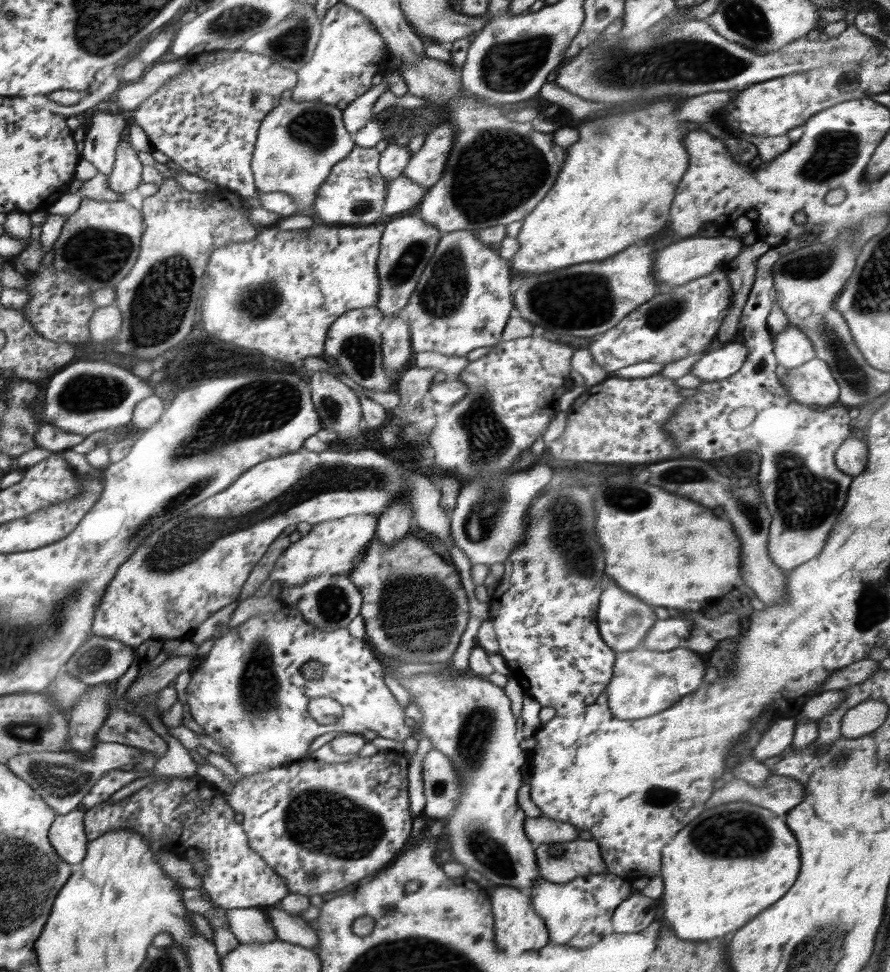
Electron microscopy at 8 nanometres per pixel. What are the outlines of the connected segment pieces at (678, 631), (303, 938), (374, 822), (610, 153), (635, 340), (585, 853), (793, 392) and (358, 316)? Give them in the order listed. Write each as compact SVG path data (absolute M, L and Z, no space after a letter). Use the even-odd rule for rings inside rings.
M658 618L650 632L642 639L642 646L648 650L670 651L673 648L683 646L686 636L690 634L690 622L680 618Z
M270 905L263 907L277 933L277 939L304 948L316 948L320 944L318 934L306 920L298 915L286 913L280 906Z
M396 750L378 751L370 757L357 757L344 763L323 763L304 758L286 766L256 772L244 778L237 778L232 792L225 794L226 801L239 816L244 827L250 848L256 851L274 872L281 876L291 893L307 896L326 894L326 890L342 890L344 886L362 881L364 876L380 871L388 866L409 843L412 834L413 818L410 813L410 798L407 793L406 778L410 764L405 752ZM300 846L308 852L322 852L336 858L364 860L360 876L354 878L322 878L324 882L312 882L312 878L292 878L286 858L290 848Z
M664 97L664 102L654 102L650 104L648 108L642 108L640 110L632 110L632 112L624 112L624 114L614 114L614 116L606 116L606 118L594 119L594 122L585 121L578 128L578 142L574 142L572 146L567 148L566 160L564 166L560 169L558 178L554 182L554 186L550 188L548 194L536 205L536 208L526 216L524 222L522 222L522 228L516 240L520 244L520 249L514 253L514 257L510 259L510 266L514 270L518 270L521 274L542 274L544 272L559 271L566 266L572 266L572 264L580 264L580 262L592 262L592 260L604 260L608 256L614 256L618 252L622 252L626 246L638 242L638 240L644 240L644 238L650 238L654 236L658 230L664 228L664 224L668 221L670 214L670 204L672 204L672 198L676 194L676 186L680 184L686 169L690 162L688 158L688 152L686 152L686 146L682 146L682 136L689 132L688 130L682 130L680 124L684 124L682 120L686 120L681 112L681 100L684 98L676 97Z
M722 264L710 274L698 276L668 292L661 292L630 312L614 328L593 337L586 347L594 362L602 370L613 372L644 360L665 366L686 356L709 350L730 305L732 286L726 278L728 265Z
M594 839L548 842L535 847L538 875L556 884L578 876L605 872L606 865Z
M818 357L798 368L788 369L781 386L799 406L829 407L839 399L839 386L832 371L828 363Z
M376 306L357 308L342 314L330 325L324 344L324 355L334 358L346 376L363 388L390 392L396 390L394 376L388 375L382 365L382 338L378 326L384 313Z

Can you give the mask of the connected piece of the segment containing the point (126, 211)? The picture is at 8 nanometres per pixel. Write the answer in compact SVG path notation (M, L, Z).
M84 198L76 212L67 215L66 222L62 226L60 236L54 242L52 254L54 254L53 266L60 272L69 273L70 276L82 280L94 291L99 288L114 288L128 275L137 262L137 256L141 250L141 236L145 233L144 214L138 211L123 198L116 201L90 200Z

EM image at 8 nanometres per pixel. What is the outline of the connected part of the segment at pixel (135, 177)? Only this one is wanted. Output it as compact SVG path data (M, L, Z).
M121 140L116 147L116 158L110 176L107 177L108 187L122 196L132 192L143 183L144 165L138 159L138 152L130 141Z

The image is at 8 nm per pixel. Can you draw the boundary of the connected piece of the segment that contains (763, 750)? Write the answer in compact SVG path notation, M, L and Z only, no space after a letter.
M796 718L775 720L761 736L754 747L752 755L758 762L764 762L780 754L786 746L791 746L795 733Z

